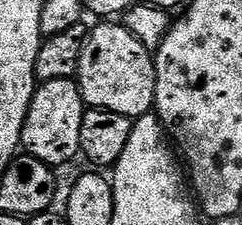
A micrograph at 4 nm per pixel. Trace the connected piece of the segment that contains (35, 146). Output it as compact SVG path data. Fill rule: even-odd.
M54 80L36 87L23 127L22 151L52 166L67 164L80 155L81 122L85 105L75 80Z

